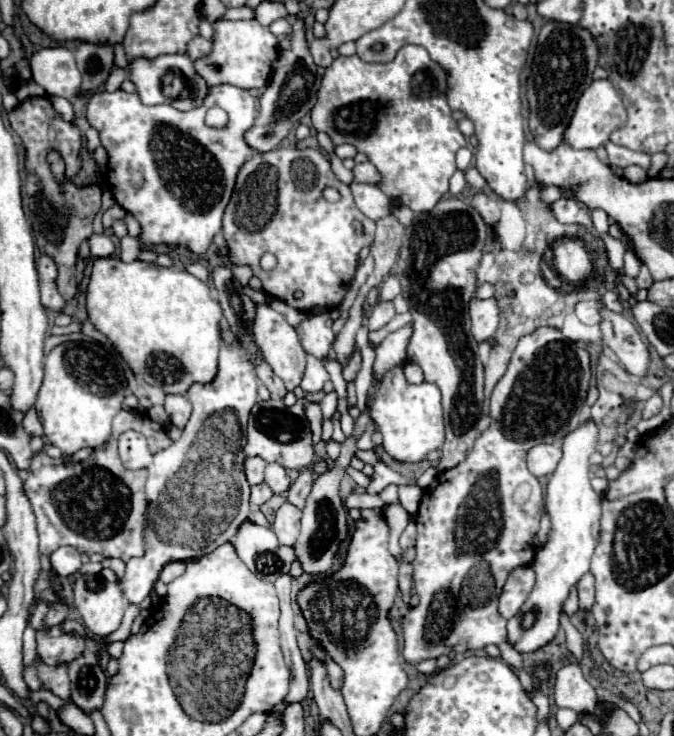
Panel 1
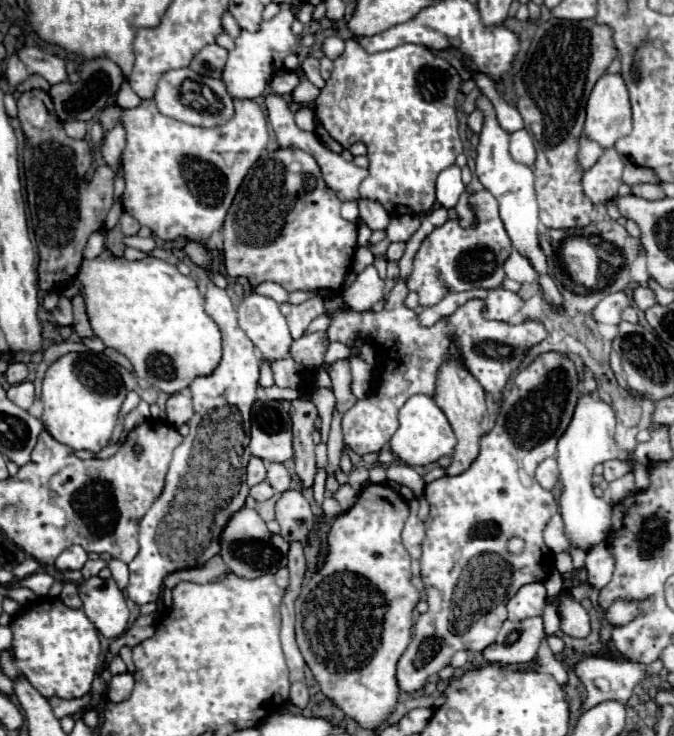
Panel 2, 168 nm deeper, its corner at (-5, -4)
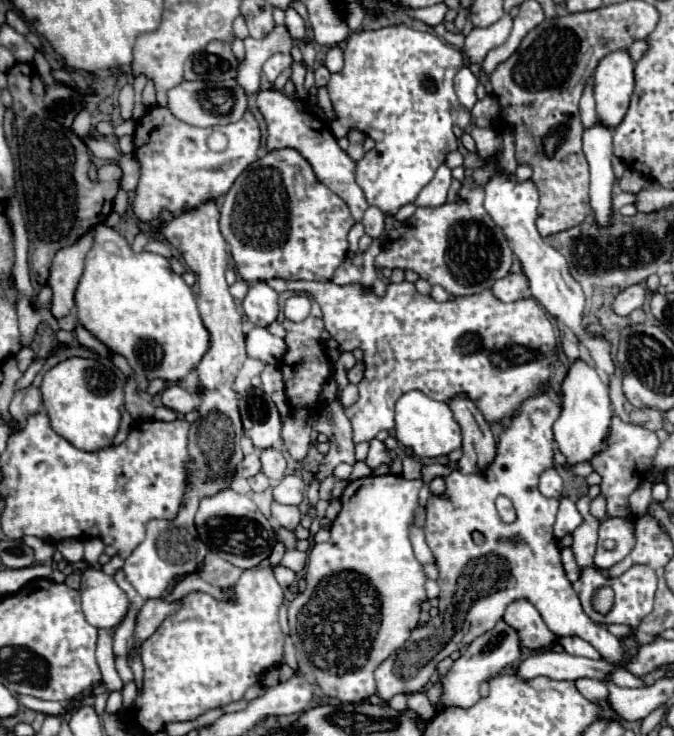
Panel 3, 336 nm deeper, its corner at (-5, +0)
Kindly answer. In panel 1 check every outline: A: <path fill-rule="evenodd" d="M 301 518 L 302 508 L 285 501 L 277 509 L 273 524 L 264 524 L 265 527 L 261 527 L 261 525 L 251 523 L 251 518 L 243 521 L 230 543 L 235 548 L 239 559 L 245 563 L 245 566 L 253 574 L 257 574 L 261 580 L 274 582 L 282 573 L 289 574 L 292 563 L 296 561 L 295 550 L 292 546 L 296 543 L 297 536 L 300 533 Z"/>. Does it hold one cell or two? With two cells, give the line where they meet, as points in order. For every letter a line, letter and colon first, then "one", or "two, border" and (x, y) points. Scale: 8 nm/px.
A: two, border (269, 525), (270, 530), (282, 544), (291, 546)

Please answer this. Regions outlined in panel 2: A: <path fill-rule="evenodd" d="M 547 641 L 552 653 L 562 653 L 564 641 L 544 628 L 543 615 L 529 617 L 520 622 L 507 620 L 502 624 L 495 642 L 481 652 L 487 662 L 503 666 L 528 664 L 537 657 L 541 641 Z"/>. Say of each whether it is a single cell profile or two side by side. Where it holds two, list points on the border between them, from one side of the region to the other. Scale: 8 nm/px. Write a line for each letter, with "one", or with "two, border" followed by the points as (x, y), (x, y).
A: one

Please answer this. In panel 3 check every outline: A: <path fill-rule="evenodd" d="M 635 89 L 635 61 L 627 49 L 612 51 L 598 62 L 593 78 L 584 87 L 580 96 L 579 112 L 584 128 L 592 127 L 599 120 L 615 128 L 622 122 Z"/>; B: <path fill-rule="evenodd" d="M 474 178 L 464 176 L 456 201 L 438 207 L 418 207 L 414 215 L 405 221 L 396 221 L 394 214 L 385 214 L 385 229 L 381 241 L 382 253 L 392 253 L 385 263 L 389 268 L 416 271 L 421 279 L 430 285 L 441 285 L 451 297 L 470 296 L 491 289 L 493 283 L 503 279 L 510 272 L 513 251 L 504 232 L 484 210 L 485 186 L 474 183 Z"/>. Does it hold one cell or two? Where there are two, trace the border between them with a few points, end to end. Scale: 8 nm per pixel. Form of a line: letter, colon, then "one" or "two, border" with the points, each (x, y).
A: two, border (593, 78), (595, 110), (599, 119)
B: one

